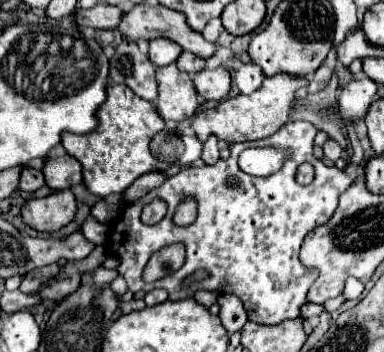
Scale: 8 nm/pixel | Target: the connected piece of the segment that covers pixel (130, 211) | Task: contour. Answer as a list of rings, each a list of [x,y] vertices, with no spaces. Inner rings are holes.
[[[287,121],[267,139],[233,143],[229,147],[231,157],[227,161],[221,159],[215,165],[183,167],[175,177],[141,197],[141,201],[127,205],[107,239],[111,255],[115,251],[115,257],[119,259],[117,273],[125,277],[127,289],[137,293],[163,287],[169,291],[171,301],[189,299],[203,289],[233,293],[243,301],[249,319],[259,325],[279,325],[285,319],[301,317],[301,307],[309,303],[307,293],[317,279],[317,271],[307,269],[299,261],[299,247],[307,233],[329,223],[339,205],[339,197],[353,185],[351,175],[337,167],[327,167],[323,161],[313,157],[315,135],[317,129],[311,123]],[[253,147],[291,149],[293,155],[277,173],[269,177],[251,177],[239,169],[237,157],[243,149]],[[301,163],[311,163],[315,167],[315,179],[305,187],[295,181],[295,171]],[[229,177],[237,179],[235,187],[229,185]],[[187,197],[197,201],[197,219],[187,227],[179,227],[173,223],[173,213]],[[153,199],[163,199],[169,209],[157,225],[145,225],[141,221],[141,209]],[[171,243],[185,243],[185,265],[155,283],[143,283],[141,273],[147,259]],[[197,269],[205,269],[209,277],[189,289],[183,289],[181,281]]]

